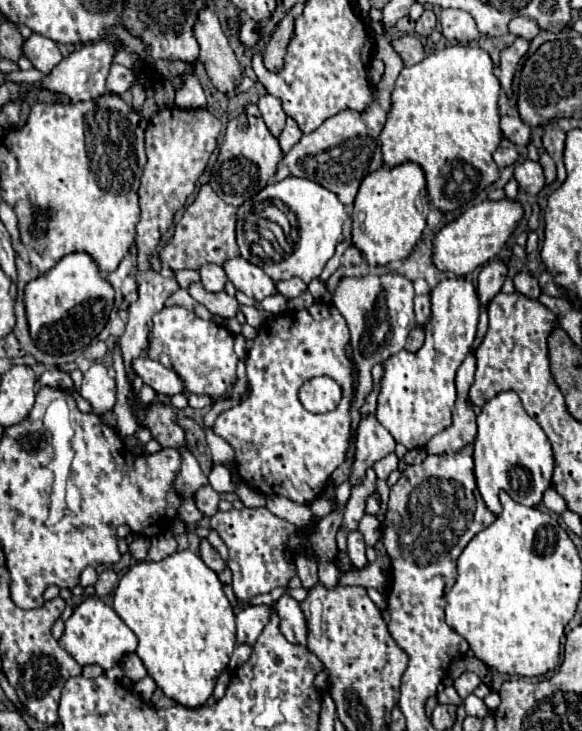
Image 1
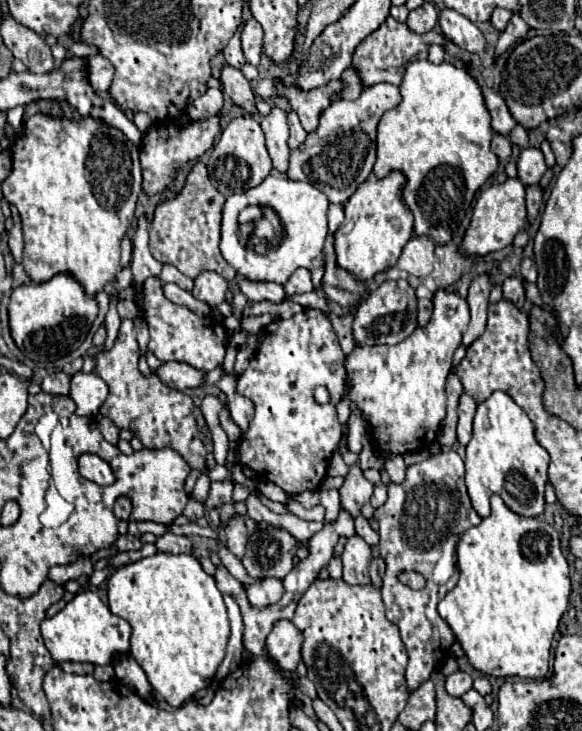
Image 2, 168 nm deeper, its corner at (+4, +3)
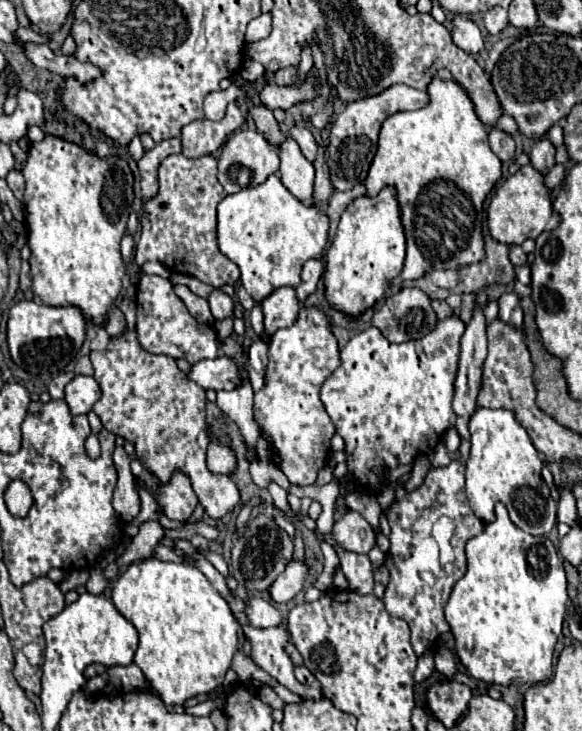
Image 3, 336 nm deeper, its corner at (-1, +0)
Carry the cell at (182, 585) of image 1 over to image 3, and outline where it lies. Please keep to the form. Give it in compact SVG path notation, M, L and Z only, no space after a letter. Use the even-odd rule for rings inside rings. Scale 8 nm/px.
M158 558L132 562L116 580L112 588L112 602L116 610L138 630L140 642L134 662L142 668L146 680L160 694L166 706L182 706L188 698L208 694L222 686L224 674L230 668L234 652L238 650L238 622L234 620L226 600L216 588L212 588L210 580L196 566L162 562Z

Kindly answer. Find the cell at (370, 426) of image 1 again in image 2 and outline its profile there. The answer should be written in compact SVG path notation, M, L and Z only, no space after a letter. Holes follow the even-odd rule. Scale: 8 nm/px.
M347 451L343 455L343 459L345 459L345 465L349 467L349 471L347 471L345 481L339 489L341 507L345 511L349 511L353 517L357 517L361 513L361 507L369 501L369 497L373 493L373 483L369 483L363 477L363 469L359 467L359 453Z

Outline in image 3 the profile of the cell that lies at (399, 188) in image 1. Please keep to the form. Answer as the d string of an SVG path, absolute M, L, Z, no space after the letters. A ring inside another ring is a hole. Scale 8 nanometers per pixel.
M386 186L374 198L368 196L356 198L342 214L336 236L326 254L326 272L324 272L326 302L352 318L358 318L384 296L390 282L402 272L404 254L406 254L406 238L400 222L400 208L394 188Z

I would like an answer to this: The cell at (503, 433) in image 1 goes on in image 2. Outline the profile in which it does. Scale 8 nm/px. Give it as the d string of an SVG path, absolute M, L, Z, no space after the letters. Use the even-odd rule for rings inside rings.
M495 391L487 401L477 405L477 413L473 419L473 437L467 443L467 455L465 455L465 483L473 509L481 517L489 515L489 497L493 493L501 495L505 505L519 515L527 515L527 517L541 515L545 507L543 491L547 483L547 467L549 467L549 453L545 451L545 447L541 447L541 443L537 443L533 421L521 407L517 407L517 403L507 393Z

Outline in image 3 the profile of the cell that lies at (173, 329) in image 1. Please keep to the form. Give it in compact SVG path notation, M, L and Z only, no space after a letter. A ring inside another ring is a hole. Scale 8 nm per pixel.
M138 272L136 284L136 332L144 350L152 354L166 354L172 358L186 358L190 364L204 358L218 358L220 342L208 324L196 322L182 300L174 294L172 282L160 276Z

